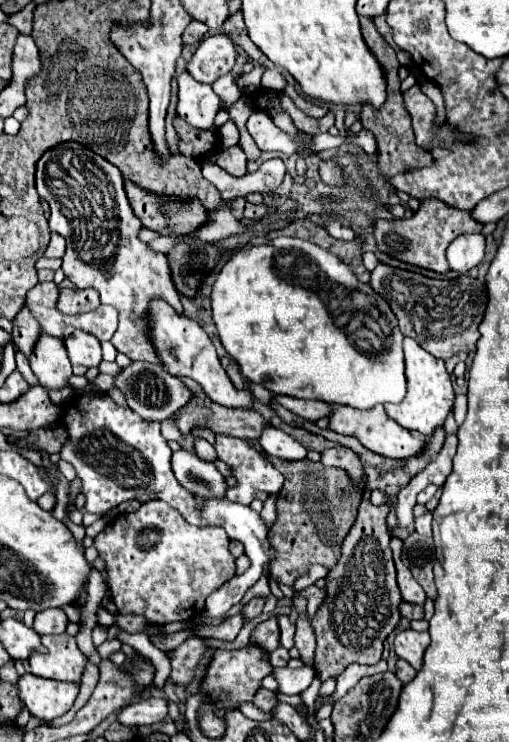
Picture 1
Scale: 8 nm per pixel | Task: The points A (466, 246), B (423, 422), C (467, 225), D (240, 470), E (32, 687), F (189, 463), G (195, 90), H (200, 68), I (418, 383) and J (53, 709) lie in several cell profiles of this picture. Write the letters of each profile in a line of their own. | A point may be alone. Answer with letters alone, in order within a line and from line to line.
A
B I
C
D
E J
F
G
H

